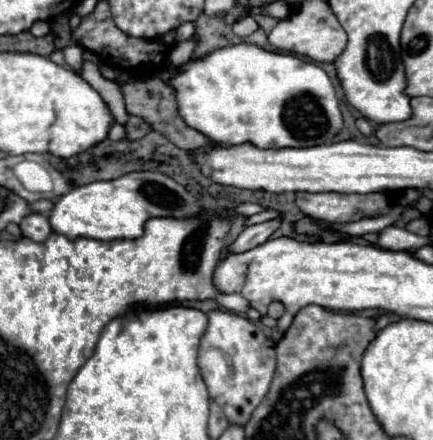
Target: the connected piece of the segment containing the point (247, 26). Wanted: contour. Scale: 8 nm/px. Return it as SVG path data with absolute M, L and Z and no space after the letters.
M244 17L244 19L240 19L240 21L236 21L236 23L232 25L232 31L234 31L236 35L240 35L240 37L248 37L248 35L252 35L258 27L260 27L260 25L258 25L252 17Z

